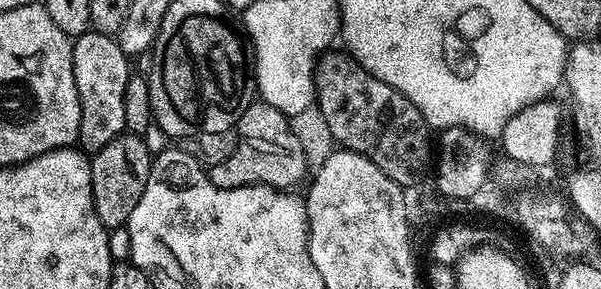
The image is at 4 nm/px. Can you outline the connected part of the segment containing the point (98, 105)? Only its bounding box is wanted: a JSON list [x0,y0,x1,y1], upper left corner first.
[73,30,133,154]

